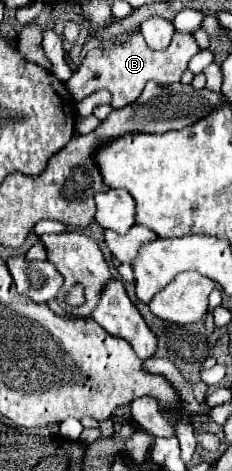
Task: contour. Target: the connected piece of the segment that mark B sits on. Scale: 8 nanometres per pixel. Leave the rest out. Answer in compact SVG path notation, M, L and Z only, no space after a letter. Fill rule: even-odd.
M133 32L133 34L129 34L127 40L115 44L107 50L99 50L99 48L91 50L83 58L81 66L73 72L73 76L69 78L69 82L65 86L67 86L67 90L69 90L69 94L73 96L75 102L81 102L85 96L97 92L97 90L109 90L111 92L111 106L123 108L123 106L135 102L141 96L141 92L143 92L143 88L149 80L153 80L157 84L179 82L181 74L187 68L187 62L199 50L201 48L199 48L199 44L193 36L185 36L185 34L177 32L167 50L155 52L145 44L145 40L139 32Z

